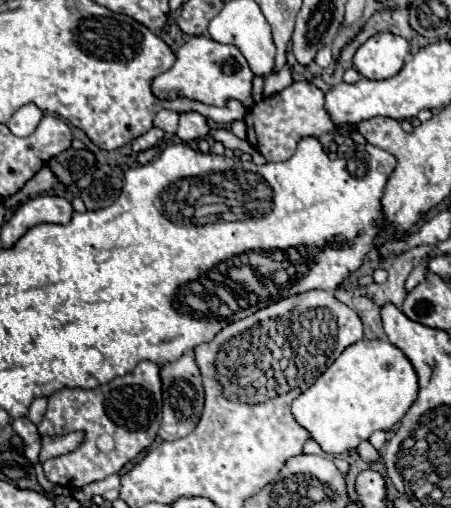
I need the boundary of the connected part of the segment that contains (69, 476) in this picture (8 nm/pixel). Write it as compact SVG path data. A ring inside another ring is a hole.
M140 362L132 372L114 378L92 390L84 388L62 388L48 398L44 420L38 424L40 434L64 434L82 430L86 440L82 446L66 456L58 456L44 462L44 474L50 482L64 488L82 488L90 482L104 480L110 474L122 470L126 462L136 458L138 452L148 448L162 420L162 390L160 390L160 368L154 362Z

